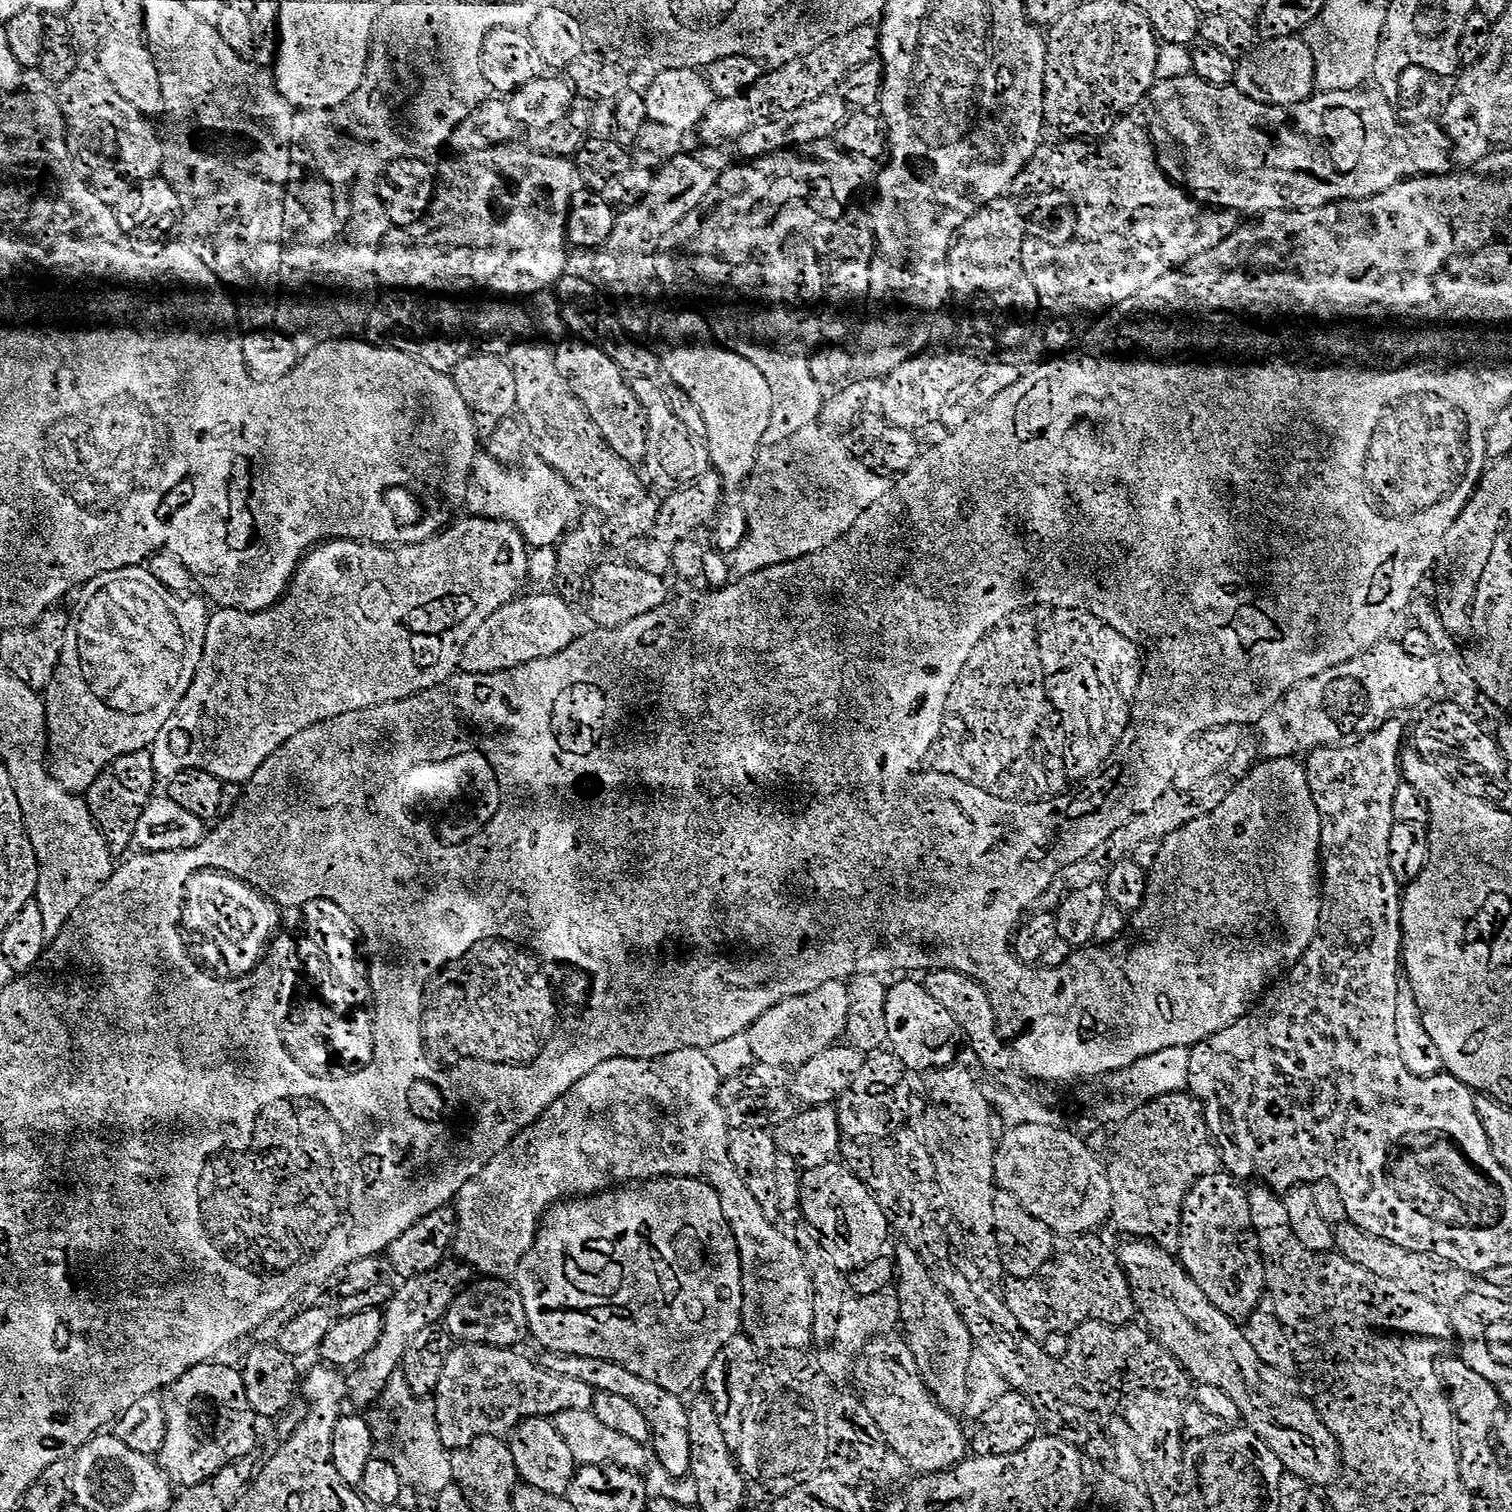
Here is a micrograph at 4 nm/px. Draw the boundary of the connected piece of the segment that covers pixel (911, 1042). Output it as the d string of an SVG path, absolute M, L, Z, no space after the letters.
M904 974L885 987L886 1040L889 1045L892 1043L891 1051L899 1056L908 1069L927 1070L933 1065L944 1065L957 1059L959 1052L956 1051L961 1051L962 1045L952 1020L942 1010L942 1006L930 998L927 987L916 980L919 979Z

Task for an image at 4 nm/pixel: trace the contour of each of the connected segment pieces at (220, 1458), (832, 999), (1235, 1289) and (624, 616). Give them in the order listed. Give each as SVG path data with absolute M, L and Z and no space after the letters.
M209 1362L182 1374L167 1389L162 1400L164 1406L164 1437L158 1453L159 1467L185 1489L210 1482L218 1474L239 1469L240 1463L256 1448L256 1420L258 1414L250 1406L250 1398L242 1390L240 1373L219 1362Z
M828 984L770 1010L762 1018L758 1018L758 1022L750 1025L746 1033L750 1054L760 1066L803 1069L826 1054L840 1040L845 1018L845 989L836 984Z
M1220 1175L1201 1180L1190 1194L1184 1207L1178 1254L1202 1294L1210 1298L1214 1310L1218 1310L1226 1322L1243 1330L1265 1299L1266 1270L1262 1266L1258 1230L1254 1230L1254 1218L1250 1218L1245 1185Z
M619 562L613 564L597 563L595 567L588 573L585 580L585 586L582 590L580 599L582 598L582 608L584 610L583 619L589 620L589 625L598 628L617 628L626 622L630 622L634 618L644 616L651 608L658 607L665 599L666 593L660 589L661 581L654 576L647 576L646 574L638 574L638 570L630 570Z

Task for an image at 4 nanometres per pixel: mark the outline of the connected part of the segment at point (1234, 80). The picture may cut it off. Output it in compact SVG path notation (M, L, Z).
M1303 39L1256 40L1232 61L1231 83L1242 94L1267 104L1289 104L1304 99L1313 91L1312 59Z

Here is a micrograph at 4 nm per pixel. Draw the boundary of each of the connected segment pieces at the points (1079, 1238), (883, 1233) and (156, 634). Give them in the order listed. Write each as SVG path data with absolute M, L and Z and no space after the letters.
M1077 1234L1075 1236L1055 1237L1052 1253L1048 1255L1048 1262L1042 1271L1029 1276L1018 1276L1011 1281L1008 1289L1003 1289L1004 1301L1018 1314L1018 1322L1026 1326L1031 1336L1047 1338L1052 1332L1067 1333L1079 1320L1111 1320L1123 1322L1133 1315L1134 1309L1130 1290L1126 1286L1126 1278L1120 1272L1120 1265L1112 1256L1092 1237L1092 1234Z
M842 1166L813 1168L802 1175L800 1187L800 1207L803 1215L808 1215L814 1231L820 1235L819 1247L832 1259L833 1265L844 1274L851 1274L881 1255L888 1244L888 1236L893 1235L882 1206L869 1192L868 1187L858 1182Z
M144 566L119 568L113 572L104 572L101 576L95 576L94 579L87 581L83 585L82 591L84 591L84 609L77 614L76 620L74 616L71 621L68 637L60 651L58 666L54 666L54 674L50 678L46 689L48 717L52 727L51 747L54 768L59 779L73 790L87 789L94 776L98 774L98 770L102 770L102 766L106 766L106 762L110 762L127 752L143 752L151 749L156 741L160 739L160 736L164 733L164 728L170 722L170 718L174 718L174 714L182 706L182 702L194 682L194 674L198 670L206 646L208 618L210 615L209 601L199 591L197 591L198 593L188 592L189 590L174 592L169 588L163 588L149 574L147 567Z

